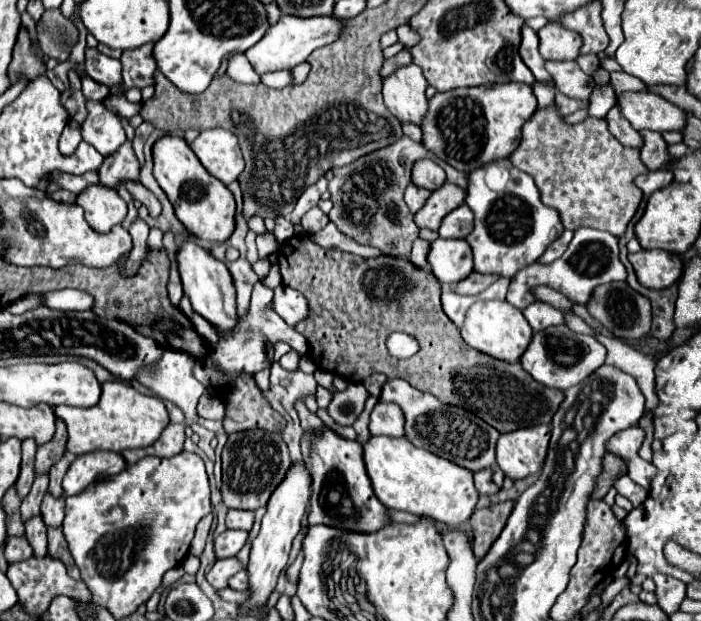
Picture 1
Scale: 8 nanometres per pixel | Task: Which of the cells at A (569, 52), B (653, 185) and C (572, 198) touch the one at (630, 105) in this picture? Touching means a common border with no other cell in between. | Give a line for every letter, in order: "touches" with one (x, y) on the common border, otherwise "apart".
A: apart
B: apart
C: apart

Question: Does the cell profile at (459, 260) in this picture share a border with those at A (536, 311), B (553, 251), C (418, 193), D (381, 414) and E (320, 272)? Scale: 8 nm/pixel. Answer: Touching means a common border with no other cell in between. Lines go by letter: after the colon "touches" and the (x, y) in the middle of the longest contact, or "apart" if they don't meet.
A: apart
B: apart
C: apart
D: apart
E: touches (434, 276)

